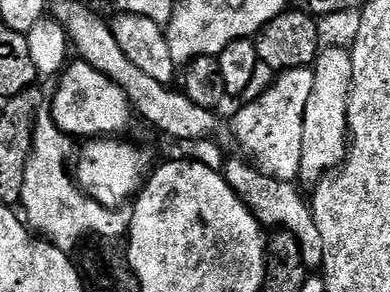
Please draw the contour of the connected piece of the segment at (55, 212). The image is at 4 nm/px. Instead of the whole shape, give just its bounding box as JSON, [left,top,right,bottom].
[19,126,130,252]

